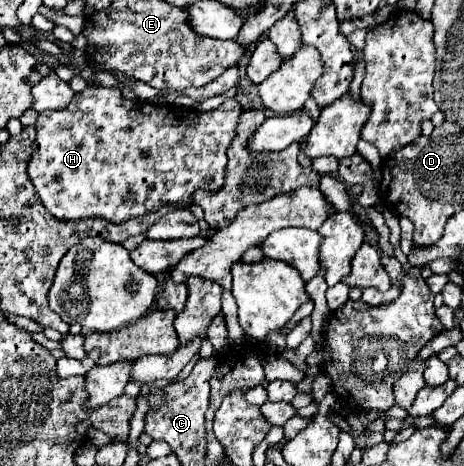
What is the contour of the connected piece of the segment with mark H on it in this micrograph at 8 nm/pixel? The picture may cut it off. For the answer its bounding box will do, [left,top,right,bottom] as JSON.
[27,85,243,223]

